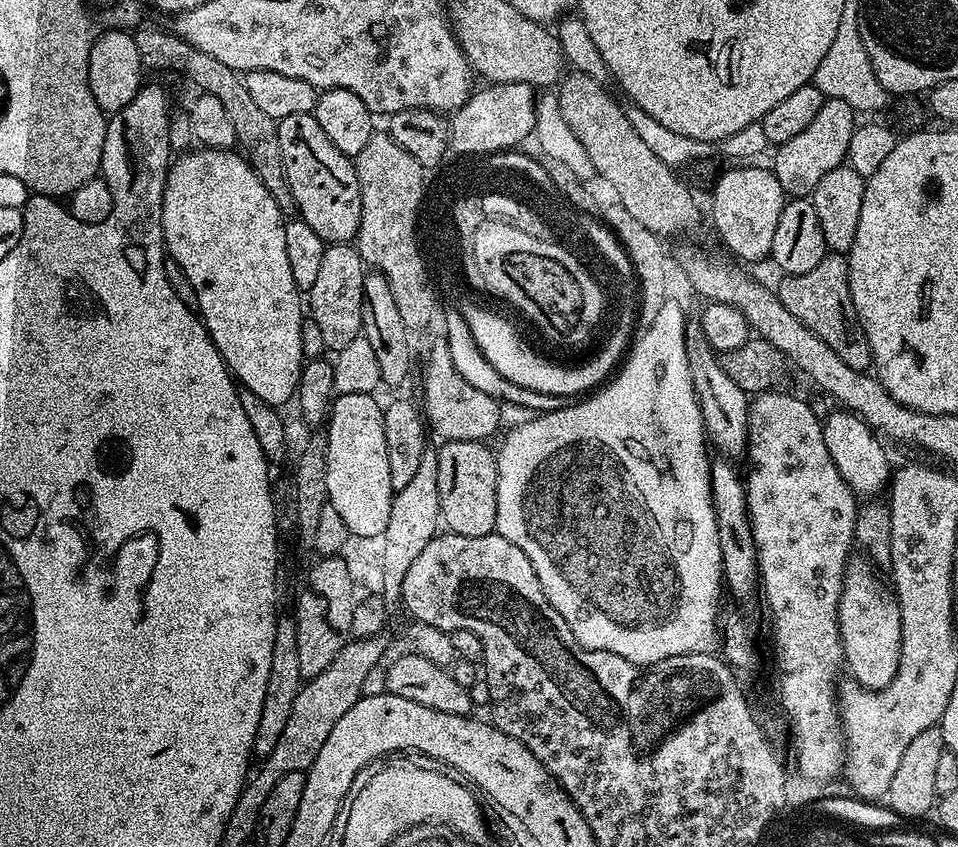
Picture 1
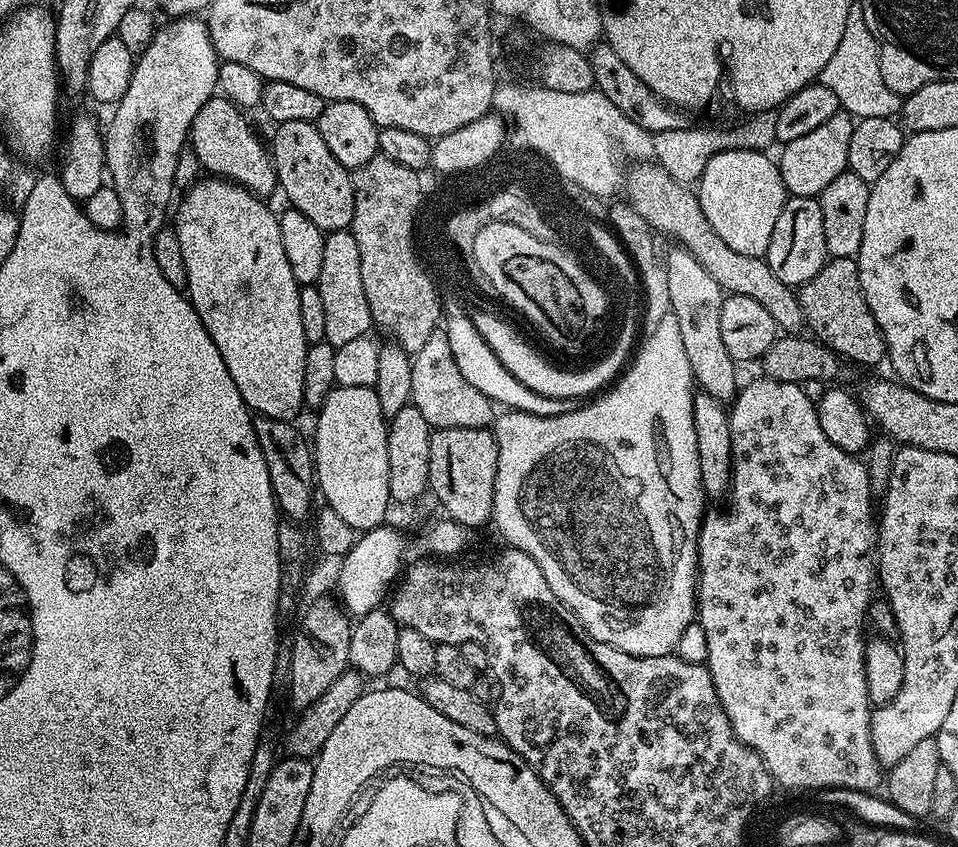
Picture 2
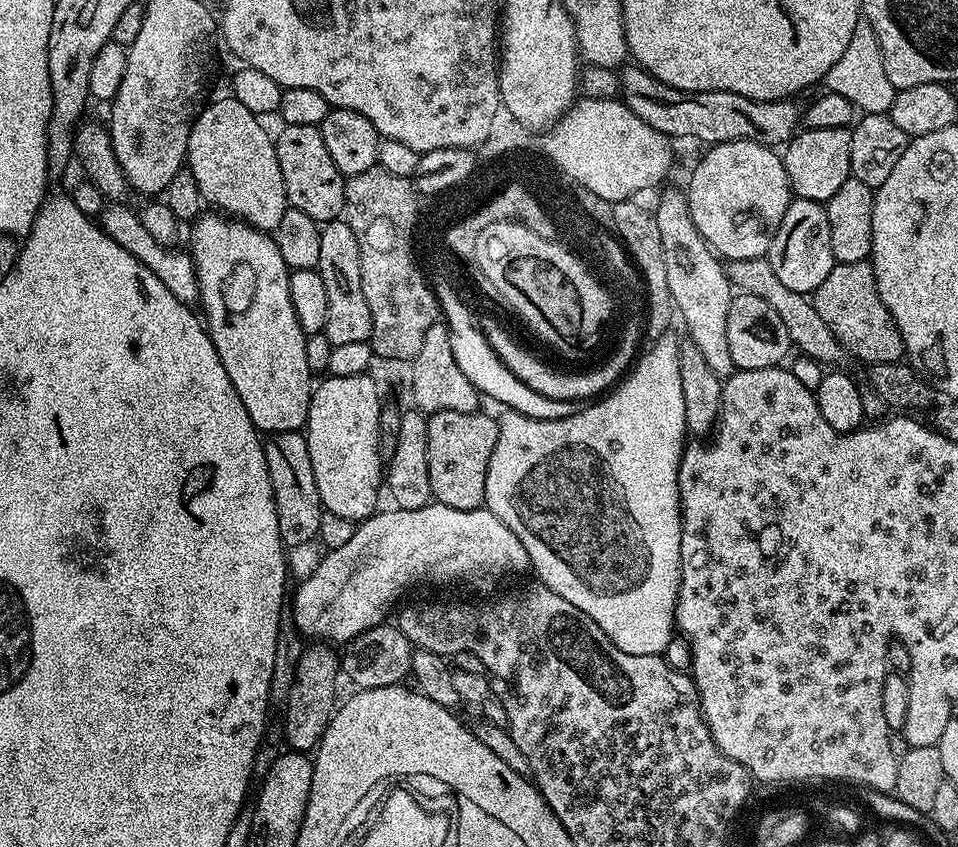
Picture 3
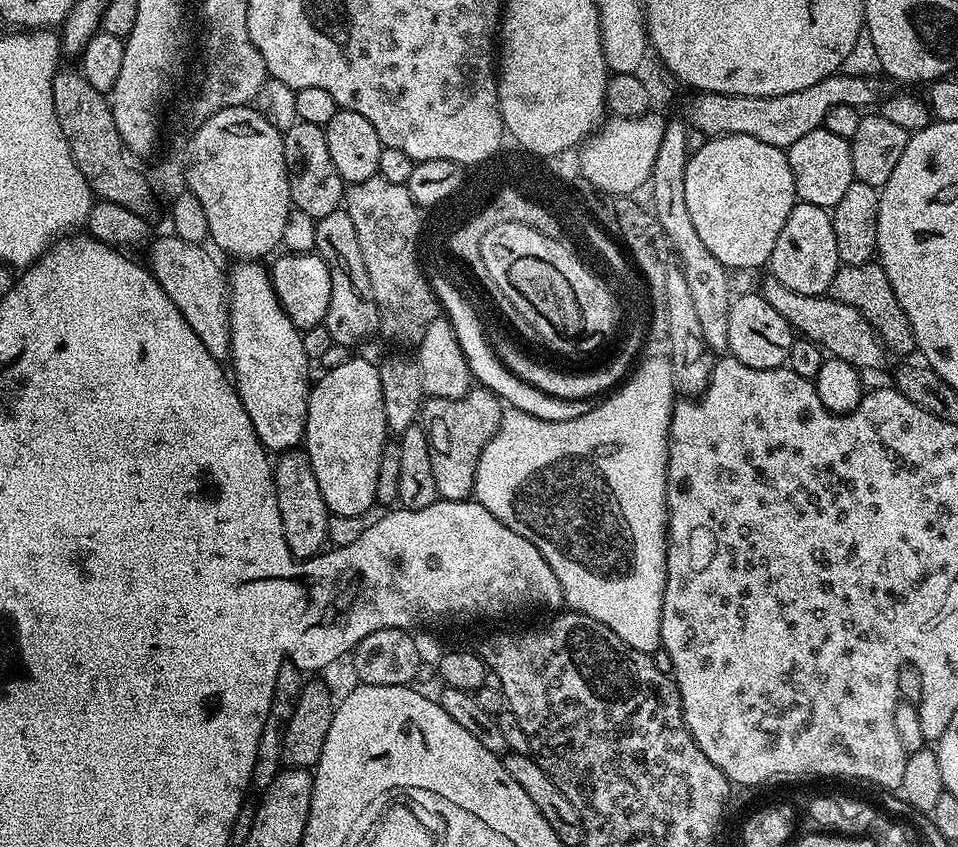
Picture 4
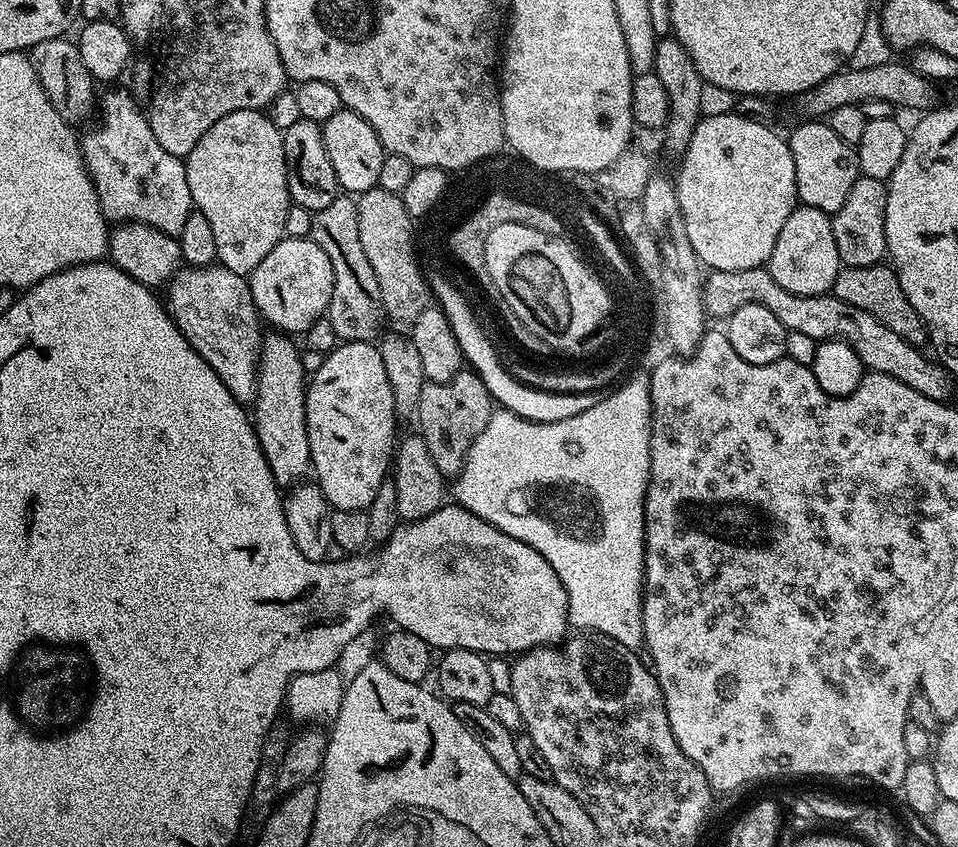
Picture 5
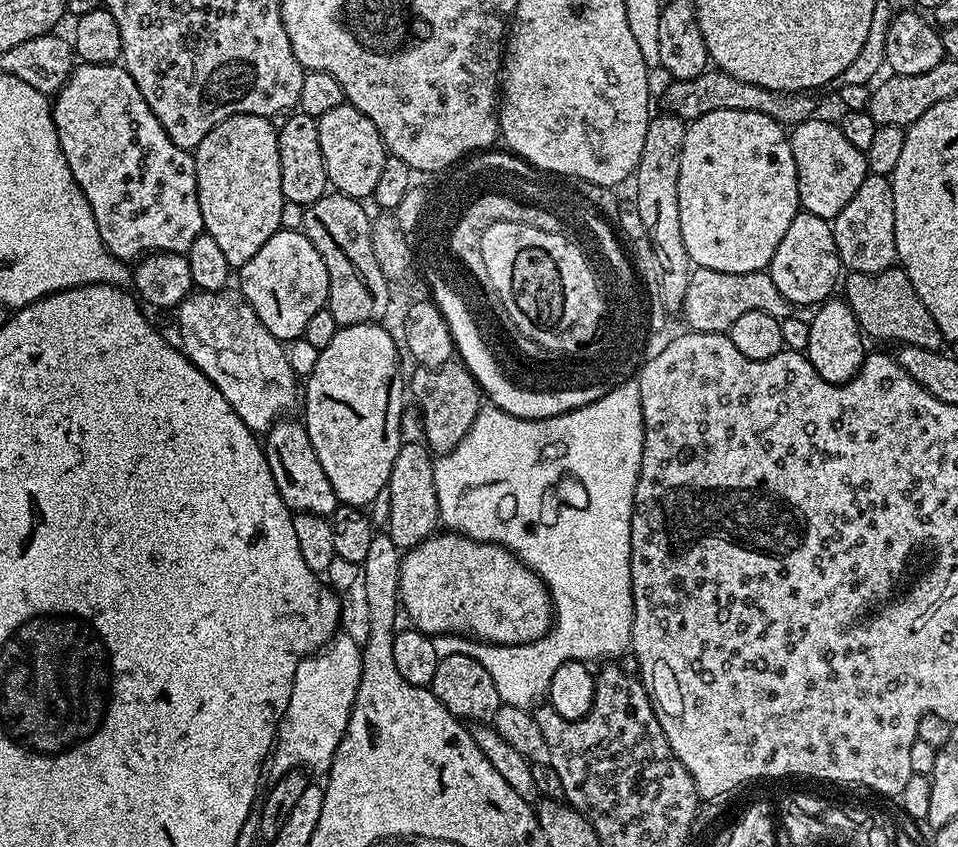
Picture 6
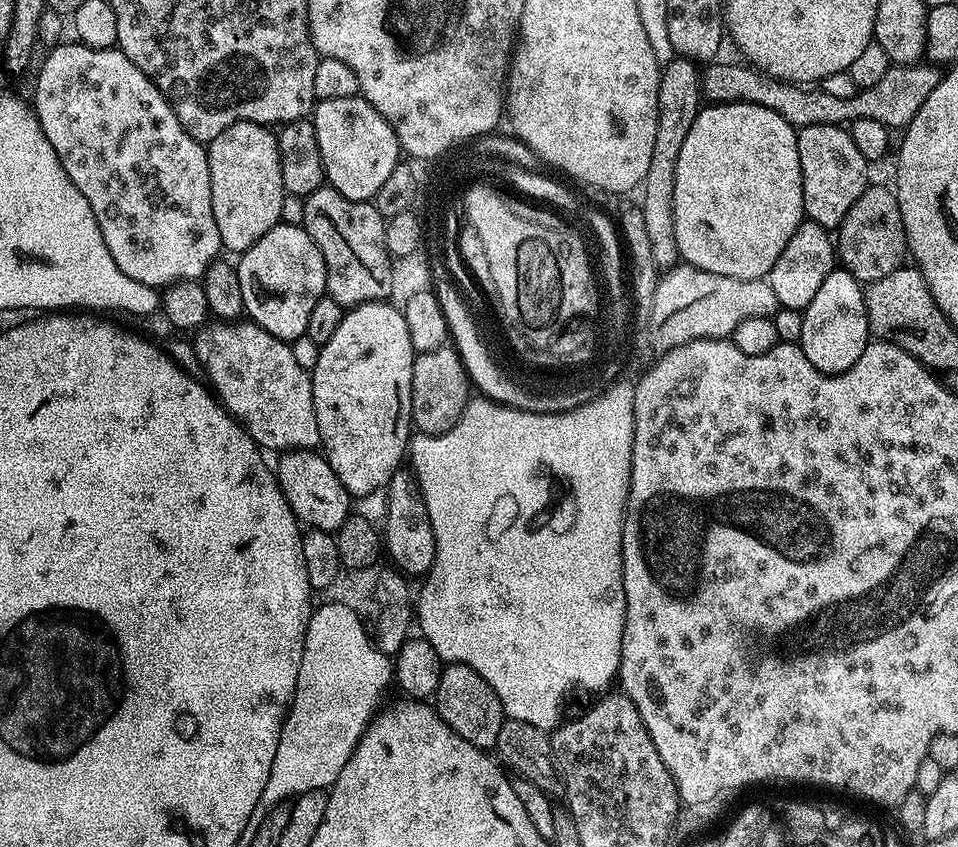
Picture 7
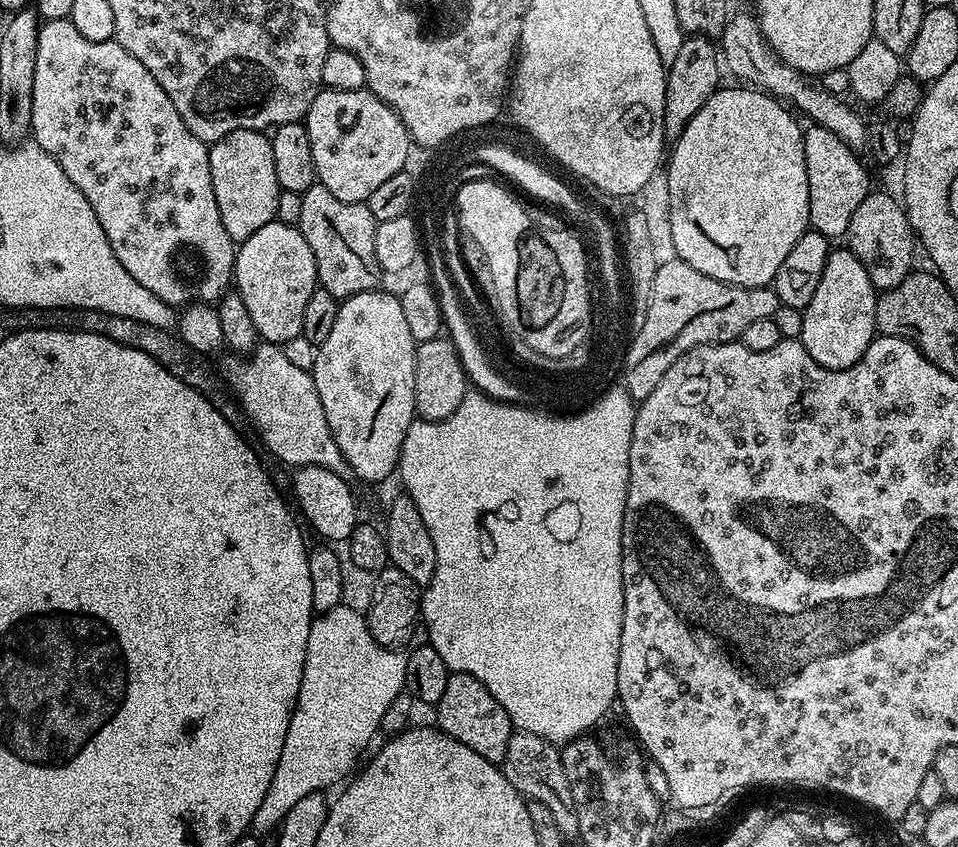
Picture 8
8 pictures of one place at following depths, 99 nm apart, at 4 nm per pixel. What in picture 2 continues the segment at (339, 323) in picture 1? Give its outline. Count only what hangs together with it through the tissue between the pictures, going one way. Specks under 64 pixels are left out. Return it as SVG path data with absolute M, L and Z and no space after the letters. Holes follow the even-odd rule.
M350 230L329 232L322 246L322 274L318 281L326 313L326 334L323 343L337 348L346 346L354 338L362 338L373 331L374 325L362 284L362 261L358 254L358 242Z

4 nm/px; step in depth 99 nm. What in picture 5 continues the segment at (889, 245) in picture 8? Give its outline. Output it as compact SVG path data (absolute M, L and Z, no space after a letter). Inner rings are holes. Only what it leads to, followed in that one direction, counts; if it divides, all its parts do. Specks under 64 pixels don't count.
M859 175L846 194L846 202L836 212L831 213L834 242L838 242L840 263L845 268L874 266L885 259L886 246L886 198L887 183L878 178Z

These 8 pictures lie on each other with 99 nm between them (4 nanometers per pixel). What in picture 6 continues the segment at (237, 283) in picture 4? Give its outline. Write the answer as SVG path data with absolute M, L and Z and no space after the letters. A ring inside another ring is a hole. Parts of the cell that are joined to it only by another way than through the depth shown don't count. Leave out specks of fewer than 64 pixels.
M292 418L277 420L268 429L263 441L264 457L270 466L270 474L274 474L274 486L278 486L282 502L286 502L293 513L309 512L315 516L331 517L333 510L338 507L334 486L330 486L330 478L326 478L322 462L318 462L318 454L314 454L310 434L304 429L303 423L299 419L288 419Z

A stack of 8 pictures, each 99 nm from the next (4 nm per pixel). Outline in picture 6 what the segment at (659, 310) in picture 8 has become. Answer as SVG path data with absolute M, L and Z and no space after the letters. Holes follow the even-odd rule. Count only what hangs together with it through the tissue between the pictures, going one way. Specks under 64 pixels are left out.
M693 267L690 282L686 286L686 298L682 305L682 317L684 316L685 322L688 323L687 327L691 331L727 333L728 328L734 326L734 322L738 322L738 318L742 318L742 314L750 314L750 310L765 312L775 316L779 321L786 319L790 315L788 300L782 298L782 290L778 290L778 286L774 286L774 282L767 270L747 272L746 274L730 274L722 270Z

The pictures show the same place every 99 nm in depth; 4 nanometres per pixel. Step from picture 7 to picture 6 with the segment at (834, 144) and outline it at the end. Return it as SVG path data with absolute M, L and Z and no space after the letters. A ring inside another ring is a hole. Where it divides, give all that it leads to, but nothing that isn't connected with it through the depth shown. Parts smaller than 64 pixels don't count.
M813 118L804 120L791 129L792 153L798 178L798 198L800 207L810 214L818 214L818 218L831 222L833 218L858 194L858 186L870 171L865 153L858 150L842 134L839 123Z

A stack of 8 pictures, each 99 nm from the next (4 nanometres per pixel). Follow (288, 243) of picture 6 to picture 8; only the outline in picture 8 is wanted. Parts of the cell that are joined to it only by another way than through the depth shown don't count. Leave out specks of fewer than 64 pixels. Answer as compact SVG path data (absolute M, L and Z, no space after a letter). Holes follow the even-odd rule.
M279 222L267 224L262 226L262 230L258 230L258 234L250 234L250 238L242 241L236 249L234 288L239 292L242 302L246 302L246 310L250 310L250 318L254 318L256 335L261 341L283 346L291 339L298 338L306 302L310 302L310 294L314 294L317 287L314 250L310 250L299 227Z

